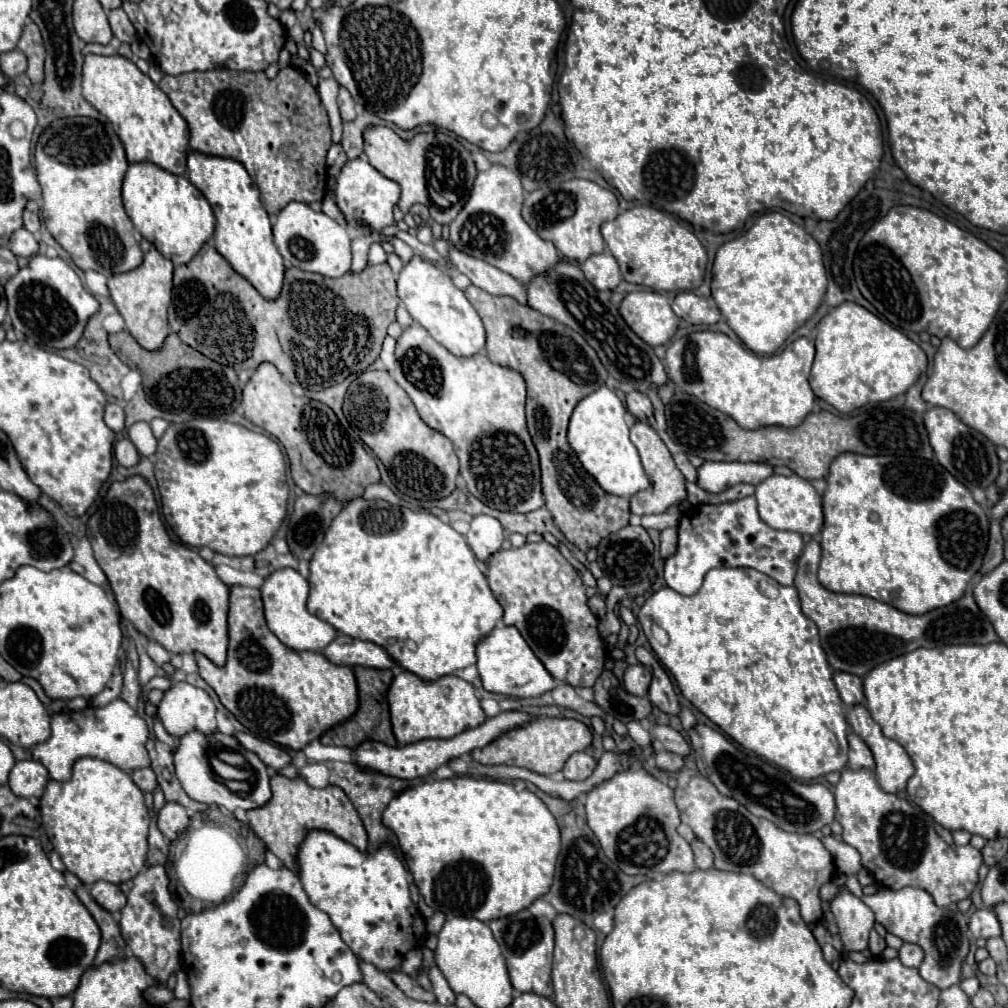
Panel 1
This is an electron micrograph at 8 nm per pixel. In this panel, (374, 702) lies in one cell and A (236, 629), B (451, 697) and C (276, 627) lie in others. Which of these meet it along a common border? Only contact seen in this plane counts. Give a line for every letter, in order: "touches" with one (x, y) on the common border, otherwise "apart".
A: touches (356, 708)
B: touches (388, 709)
C: apart

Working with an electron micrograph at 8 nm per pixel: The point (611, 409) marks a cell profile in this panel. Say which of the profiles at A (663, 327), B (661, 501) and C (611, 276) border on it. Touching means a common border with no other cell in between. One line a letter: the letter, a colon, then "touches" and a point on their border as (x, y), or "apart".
A: apart
B: touches (640, 461)
C: apart

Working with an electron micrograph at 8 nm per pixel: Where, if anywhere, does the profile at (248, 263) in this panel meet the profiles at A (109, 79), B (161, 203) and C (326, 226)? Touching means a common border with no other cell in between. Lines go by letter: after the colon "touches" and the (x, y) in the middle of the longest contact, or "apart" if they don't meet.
A: touches (186, 161)
B: touches (207, 200)
C: touches (278, 251)

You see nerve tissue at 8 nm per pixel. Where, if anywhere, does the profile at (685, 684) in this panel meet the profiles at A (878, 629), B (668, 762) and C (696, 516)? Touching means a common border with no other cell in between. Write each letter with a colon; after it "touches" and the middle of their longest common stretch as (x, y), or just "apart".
A: touches (816, 627)
B: apart
C: touches (728, 567)

